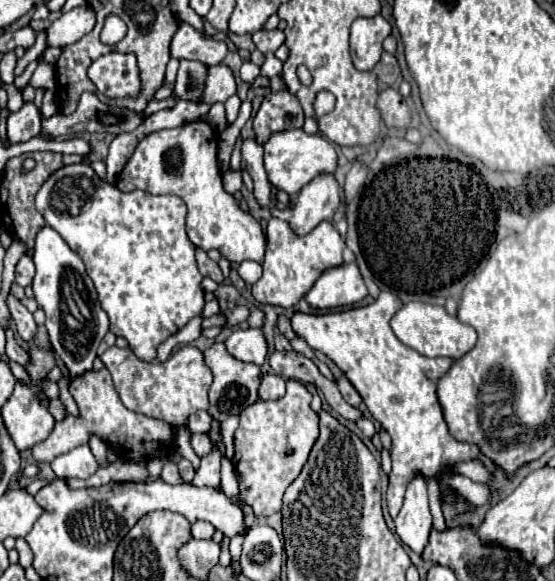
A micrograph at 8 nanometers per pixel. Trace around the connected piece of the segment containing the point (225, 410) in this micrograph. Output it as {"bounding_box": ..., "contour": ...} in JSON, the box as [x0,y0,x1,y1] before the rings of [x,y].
{"bounding_box":[203,343,261,421],"contour":[[[215,343],[203,355],[205,355],[207,367],[213,371],[213,383],[209,387],[209,403],[211,403],[209,413],[213,419],[223,421],[229,415],[241,413],[247,405],[257,401],[257,387],[261,383],[261,371],[257,365],[243,363],[243,361],[237,361],[235,357],[231,357],[225,349],[225,343]]]}

